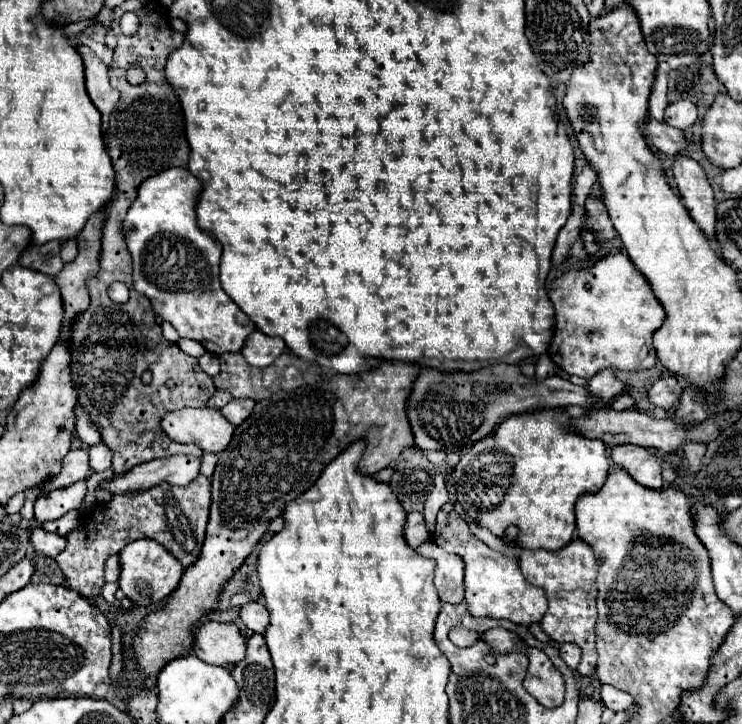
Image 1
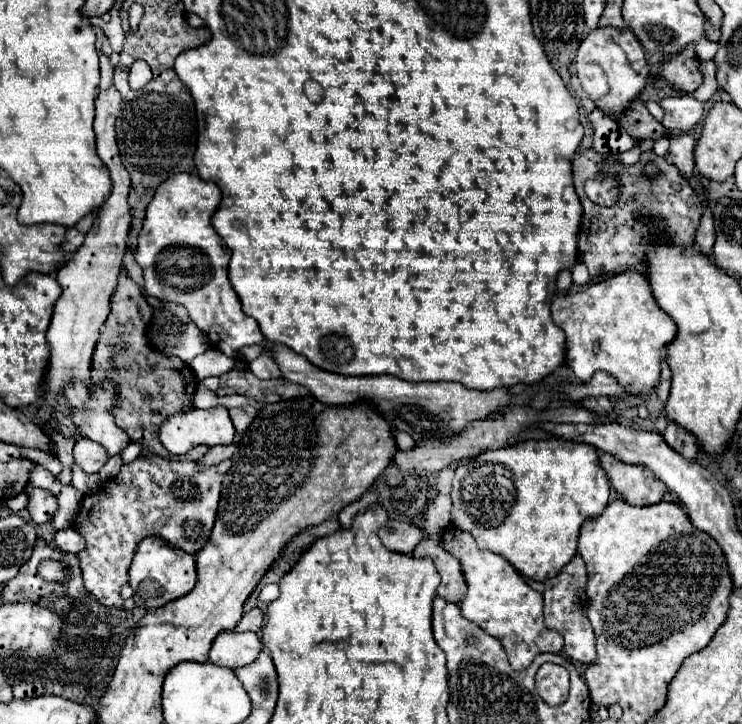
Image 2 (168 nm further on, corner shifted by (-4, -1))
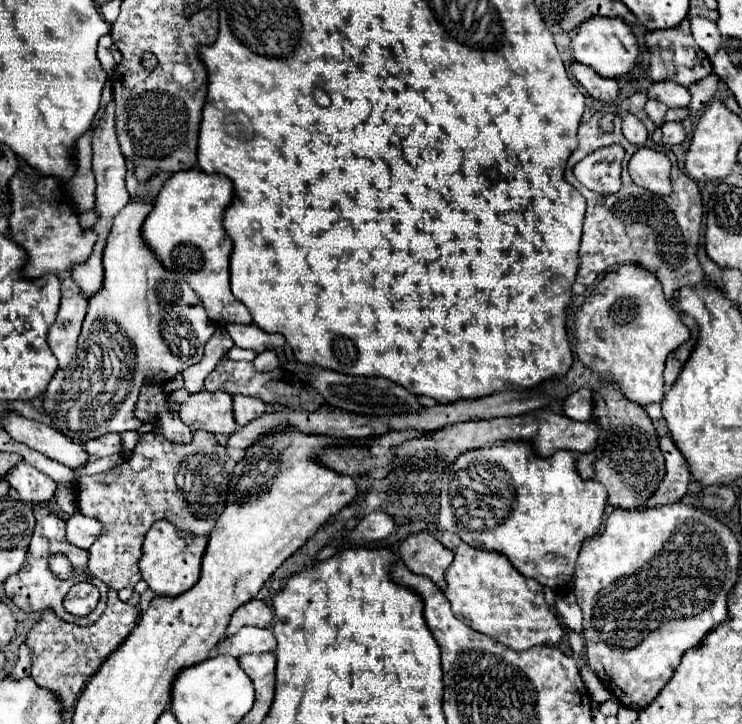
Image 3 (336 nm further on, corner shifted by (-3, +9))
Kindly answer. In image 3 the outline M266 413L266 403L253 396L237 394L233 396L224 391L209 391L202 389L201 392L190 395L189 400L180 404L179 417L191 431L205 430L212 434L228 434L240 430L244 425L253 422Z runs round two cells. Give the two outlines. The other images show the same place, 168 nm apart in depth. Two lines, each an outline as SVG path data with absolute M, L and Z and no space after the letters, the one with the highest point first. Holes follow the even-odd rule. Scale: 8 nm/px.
M202 389L201 392L190 395L189 400L180 404L179 417L182 423L186 424L191 431L205 430L212 434L228 434L240 430L237 426L233 413L233 397L224 391L209 391Z
M237 394L233 396L233 413L237 426L241 428L255 418L265 415L266 403L253 396Z

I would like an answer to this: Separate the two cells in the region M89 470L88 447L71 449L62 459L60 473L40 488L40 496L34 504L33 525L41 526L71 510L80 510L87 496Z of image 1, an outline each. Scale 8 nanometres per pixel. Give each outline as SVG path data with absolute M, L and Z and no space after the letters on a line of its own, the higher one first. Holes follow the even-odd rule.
M88 447L71 449L62 459L62 469L57 476L40 488L40 494L52 492L54 489L64 489L77 481L86 480L90 470Z
M87 481L40 494L34 504L33 525L50 523L71 510L80 510L87 496Z

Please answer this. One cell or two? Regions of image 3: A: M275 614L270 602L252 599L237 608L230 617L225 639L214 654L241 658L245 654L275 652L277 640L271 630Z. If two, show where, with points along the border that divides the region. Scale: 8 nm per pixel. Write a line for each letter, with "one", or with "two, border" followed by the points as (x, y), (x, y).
A: two, border (270, 628), (244, 625), (236, 633), (225, 637)

